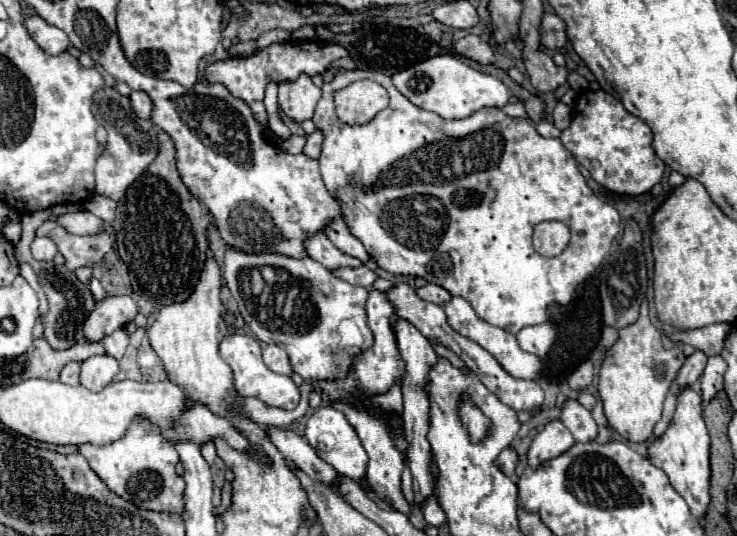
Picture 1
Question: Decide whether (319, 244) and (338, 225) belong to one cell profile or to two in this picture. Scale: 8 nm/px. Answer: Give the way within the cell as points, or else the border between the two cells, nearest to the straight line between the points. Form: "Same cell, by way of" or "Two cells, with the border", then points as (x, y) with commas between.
Two cells, with the border (324, 232), (326, 237), (338, 249), (341, 249), (348, 255), (352, 255), (352, 257), (357, 257), (363, 264)

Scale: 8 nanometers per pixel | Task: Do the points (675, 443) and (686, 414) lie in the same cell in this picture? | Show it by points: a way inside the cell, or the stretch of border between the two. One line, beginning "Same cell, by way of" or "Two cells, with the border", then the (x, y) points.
Same cell, by way of (681, 429)

